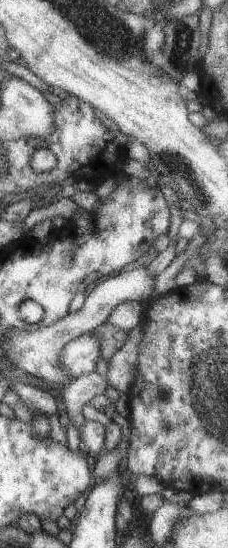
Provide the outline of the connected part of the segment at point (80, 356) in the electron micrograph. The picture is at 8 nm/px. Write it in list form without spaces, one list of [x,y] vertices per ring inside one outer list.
[[[94,330],[70,340],[60,352],[60,365],[68,372],[70,380],[79,375],[95,371],[95,362],[100,354],[98,338]]]

